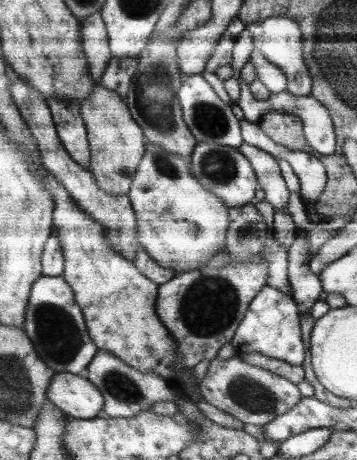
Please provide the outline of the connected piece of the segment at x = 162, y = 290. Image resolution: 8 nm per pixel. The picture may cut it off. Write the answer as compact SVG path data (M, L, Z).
M261 259L257 264L238 264L225 268L202 267L176 274L158 288L156 314L178 344L175 370L192 370L203 360L217 358L218 350L231 342L251 301L266 284L269 263Z

